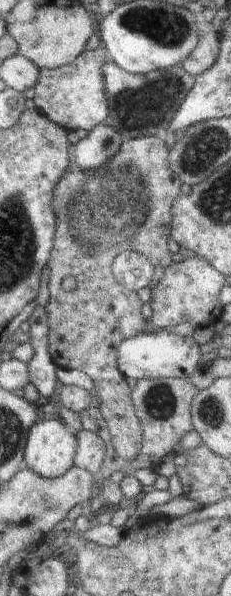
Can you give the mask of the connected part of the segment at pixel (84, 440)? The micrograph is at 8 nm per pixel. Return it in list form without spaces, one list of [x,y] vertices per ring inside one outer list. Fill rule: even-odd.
[[[82,430],[75,431],[77,450],[74,458],[74,466],[84,468],[91,475],[97,475],[107,453],[110,451],[106,444],[93,433]]]

